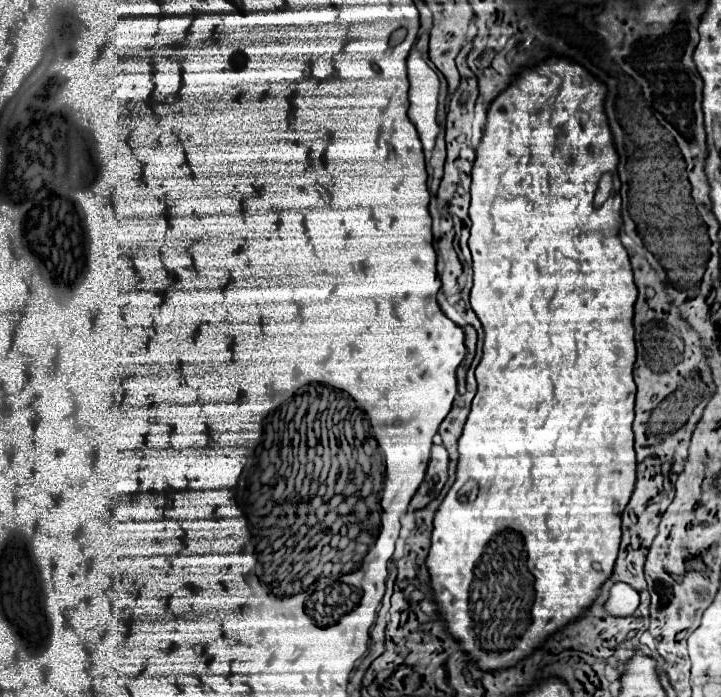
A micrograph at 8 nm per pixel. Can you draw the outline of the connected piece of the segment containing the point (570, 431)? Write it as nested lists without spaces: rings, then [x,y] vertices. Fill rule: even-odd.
[[[555,58],[535,68],[527,68],[505,92],[501,92],[501,96],[497,96],[497,100],[493,100],[487,114],[487,128],[477,148],[477,160],[473,166],[469,208],[469,216],[473,222],[469,238],[469,248],[473,256],[473,288],[469,300],[473,312],[483,324],[485,342],[483,358],[475,370],[477,394],[473,398],[473,406],[463,434],[459,438],[457,478],[435,514],[431,550],[425,564],[431,574],[433,602],[437,604],[437,614],[447,624],[447,632],[459,642],[461,650],[465,650],[469,660],[485,672],[497,672],[515,666],[519,660],[533,654],[533,650],[537,650],[553,632],[581,618],[595,602],[595,598],[599,596],[599,588],[613,574],[621,544],[621,514],[633,494],[637,480],[637,458],[631,432],[635,406],[633,304],[637,298],[637,288],[633,282],[629,256],[617,236],[621,226],[621,184],[615,170],[619,158],[603,110],[605,94],[607,88],[575,62]],[[605,172],[611,172],[615,176],[613,194],[601,208],[593,208],[593,196]],[[467,480],[475,480],[479,484],[479,494],[475,502],[459,502],[457,498],[459,488]]]

